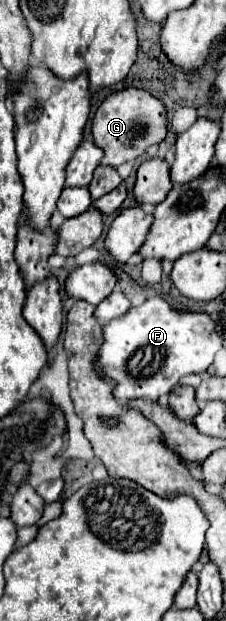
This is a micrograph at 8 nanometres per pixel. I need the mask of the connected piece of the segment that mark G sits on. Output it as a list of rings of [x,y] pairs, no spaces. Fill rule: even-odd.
[[[124,88],[106,96],[106,100],[98,106],[92,120],[92,136],[94,142],[104,150],[102,166],[120,166],[124,162],[136,160],[144,156],[146,148],[152,144],[160,144],[166,138],[168,114],[162,100],[154,98],[146,90]]]

